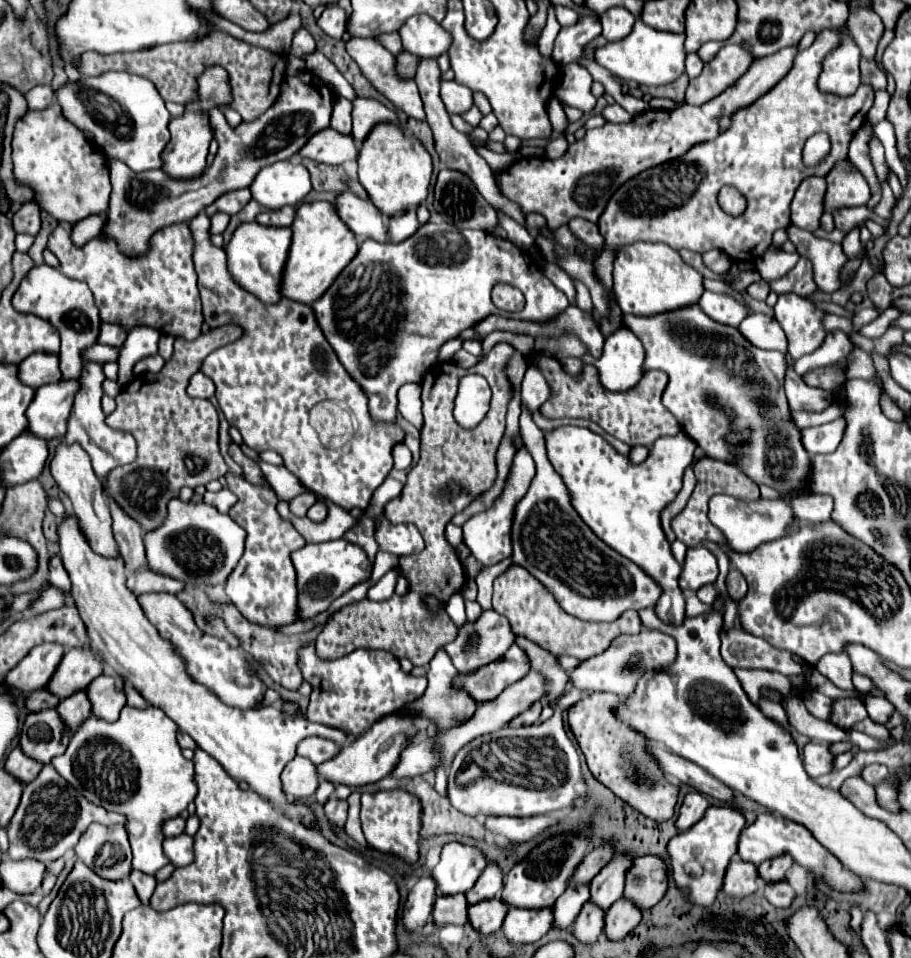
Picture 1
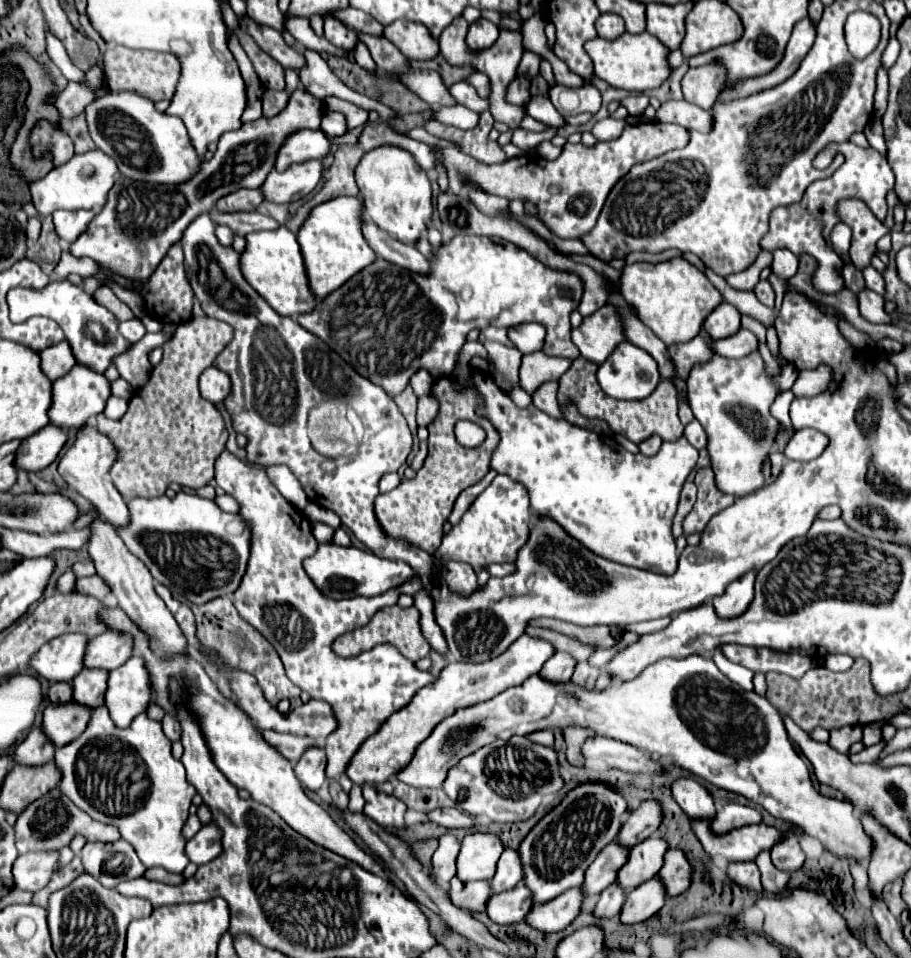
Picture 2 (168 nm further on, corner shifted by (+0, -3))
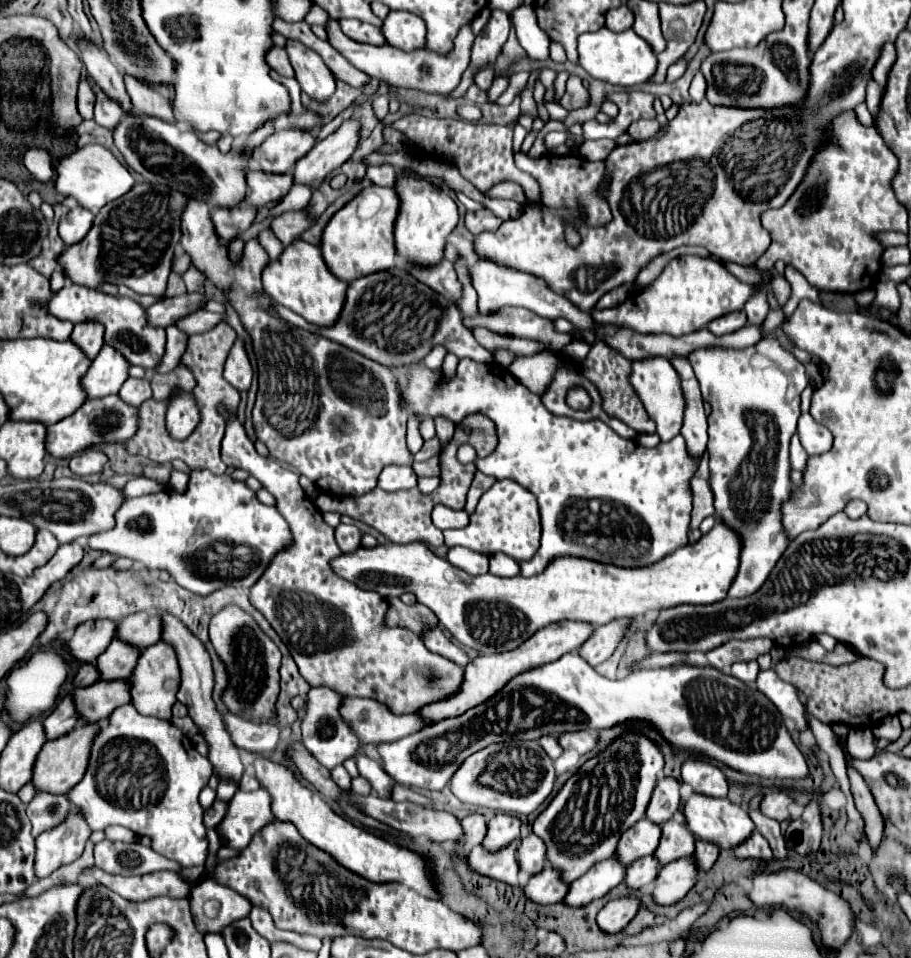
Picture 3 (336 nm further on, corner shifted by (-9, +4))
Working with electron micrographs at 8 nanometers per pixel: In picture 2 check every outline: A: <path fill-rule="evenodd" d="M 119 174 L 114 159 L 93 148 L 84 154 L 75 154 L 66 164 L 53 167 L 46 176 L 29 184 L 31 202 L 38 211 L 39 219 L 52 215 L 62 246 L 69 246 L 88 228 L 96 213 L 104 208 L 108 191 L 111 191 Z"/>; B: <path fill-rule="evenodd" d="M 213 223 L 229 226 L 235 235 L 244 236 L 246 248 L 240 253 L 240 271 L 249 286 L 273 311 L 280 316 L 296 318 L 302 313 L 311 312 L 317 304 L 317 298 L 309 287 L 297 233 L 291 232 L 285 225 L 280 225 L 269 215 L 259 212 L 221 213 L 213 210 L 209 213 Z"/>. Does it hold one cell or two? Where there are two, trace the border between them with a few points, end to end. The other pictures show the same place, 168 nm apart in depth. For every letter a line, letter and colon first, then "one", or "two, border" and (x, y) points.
A: two, border (95, 213), (92, 210), (85, 210), (83, 208), (74, 210), (61, 208), (51, 214)
B: two, border (281, 225), (276, 229), (254, 231), (245, 237)

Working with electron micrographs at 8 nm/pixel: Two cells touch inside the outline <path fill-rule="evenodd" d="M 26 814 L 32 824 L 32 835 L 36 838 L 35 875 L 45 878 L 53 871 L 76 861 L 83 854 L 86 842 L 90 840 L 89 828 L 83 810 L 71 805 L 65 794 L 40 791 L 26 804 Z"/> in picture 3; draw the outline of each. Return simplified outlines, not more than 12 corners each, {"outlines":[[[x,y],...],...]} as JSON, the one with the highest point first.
{"outlines":[[[40,791],[26,804],[33,837],[72,809],[65,794]],[[73,805],[36,837],[36,878],[83,854],[91,832]]]}

